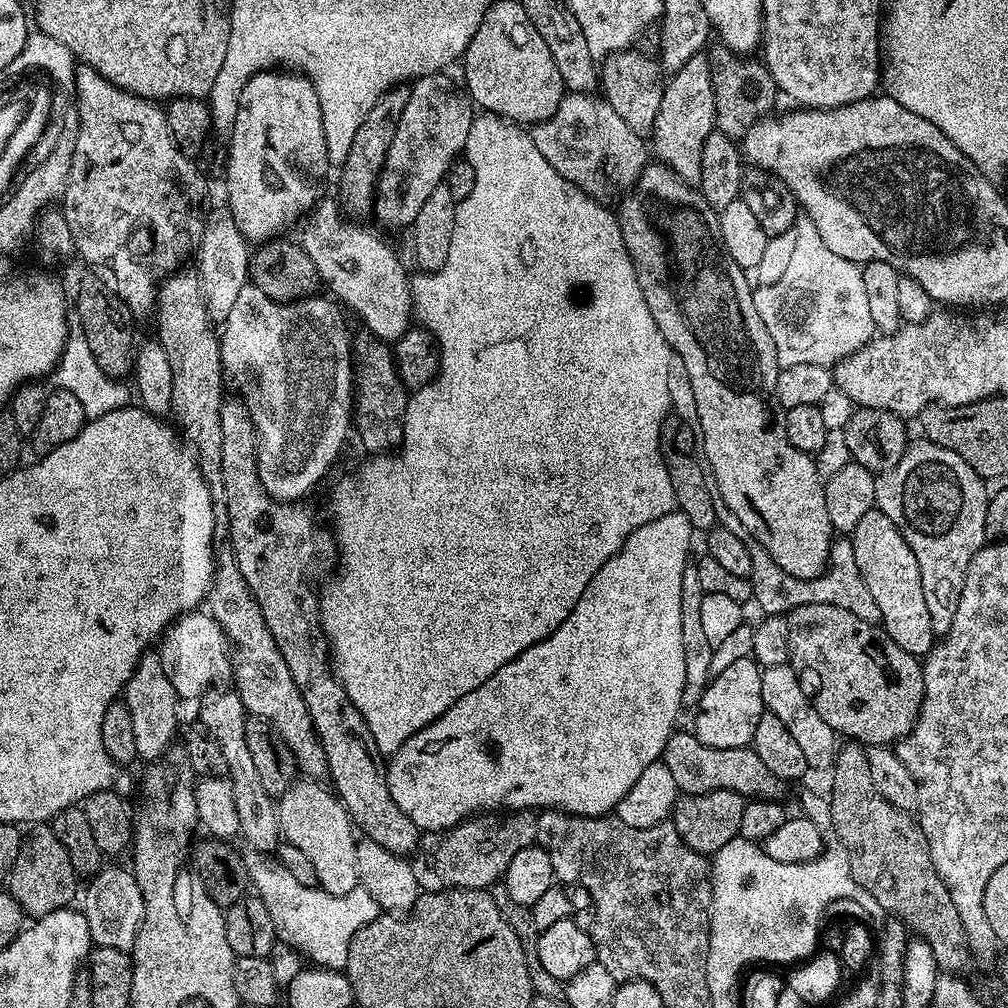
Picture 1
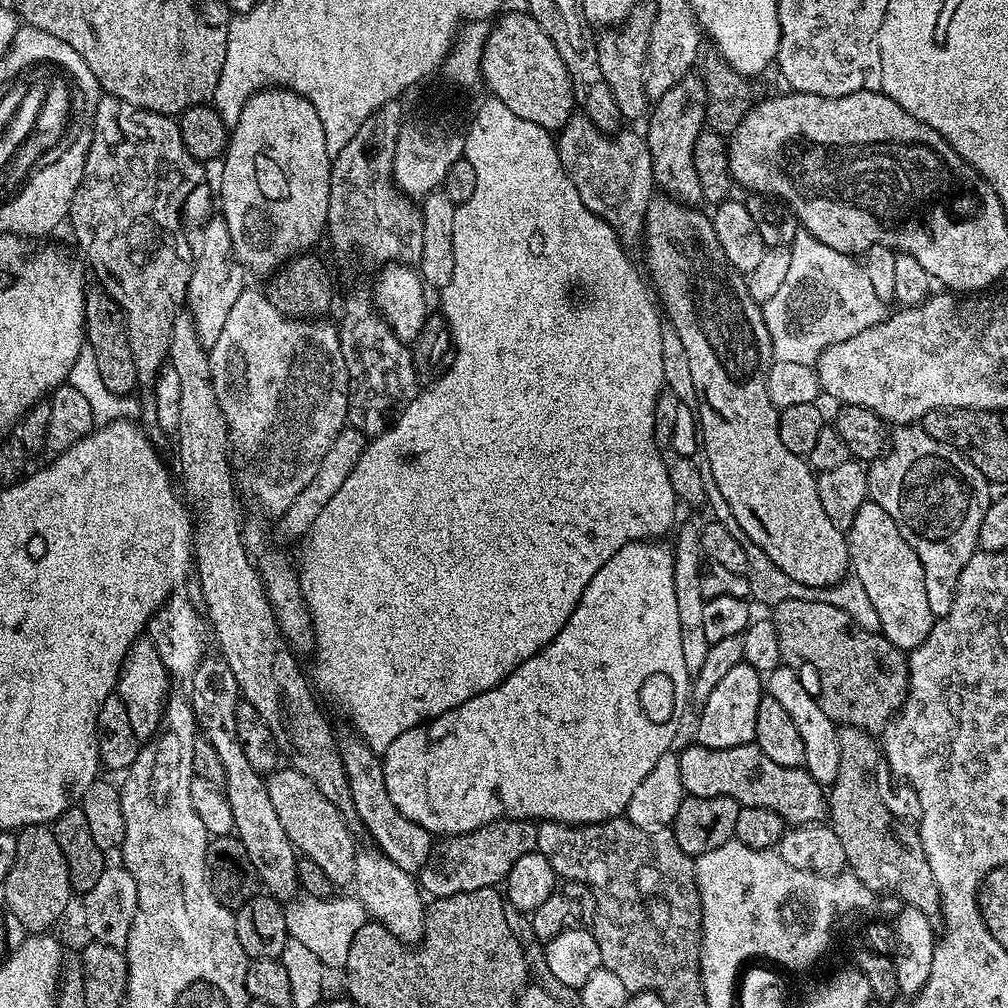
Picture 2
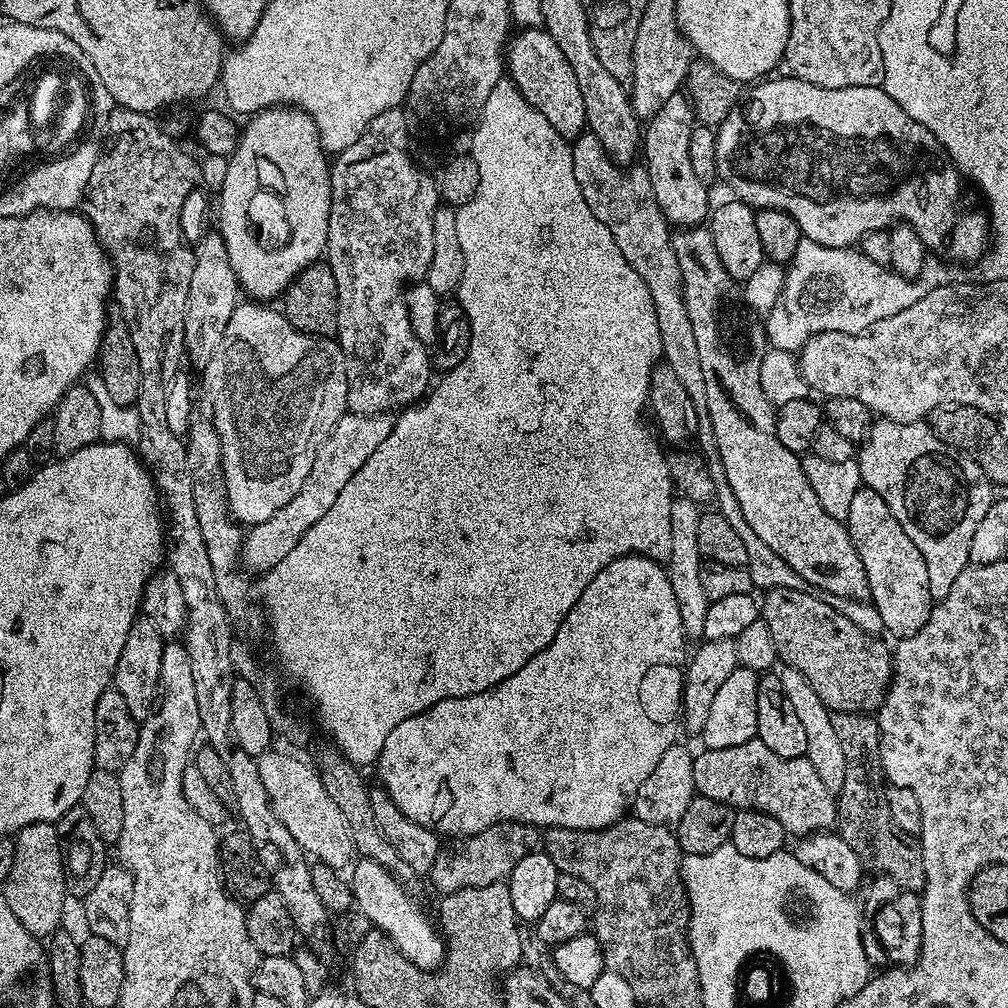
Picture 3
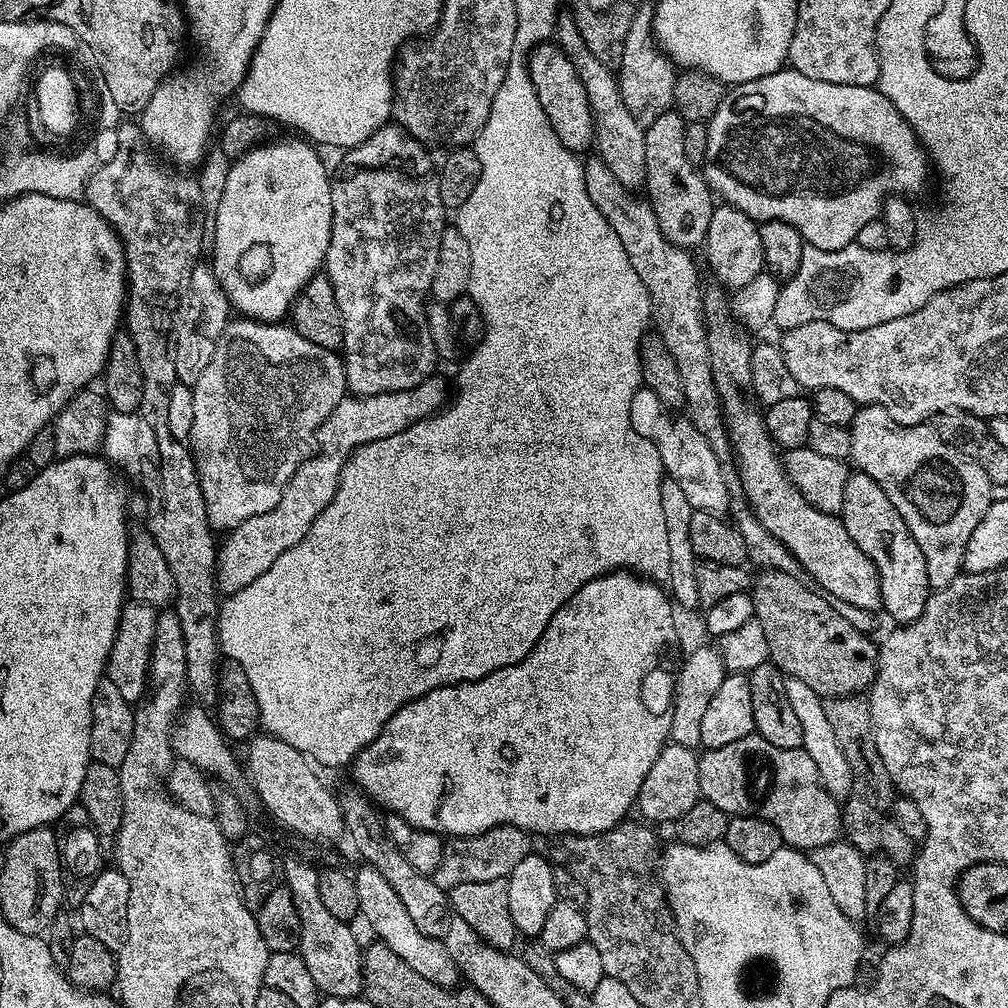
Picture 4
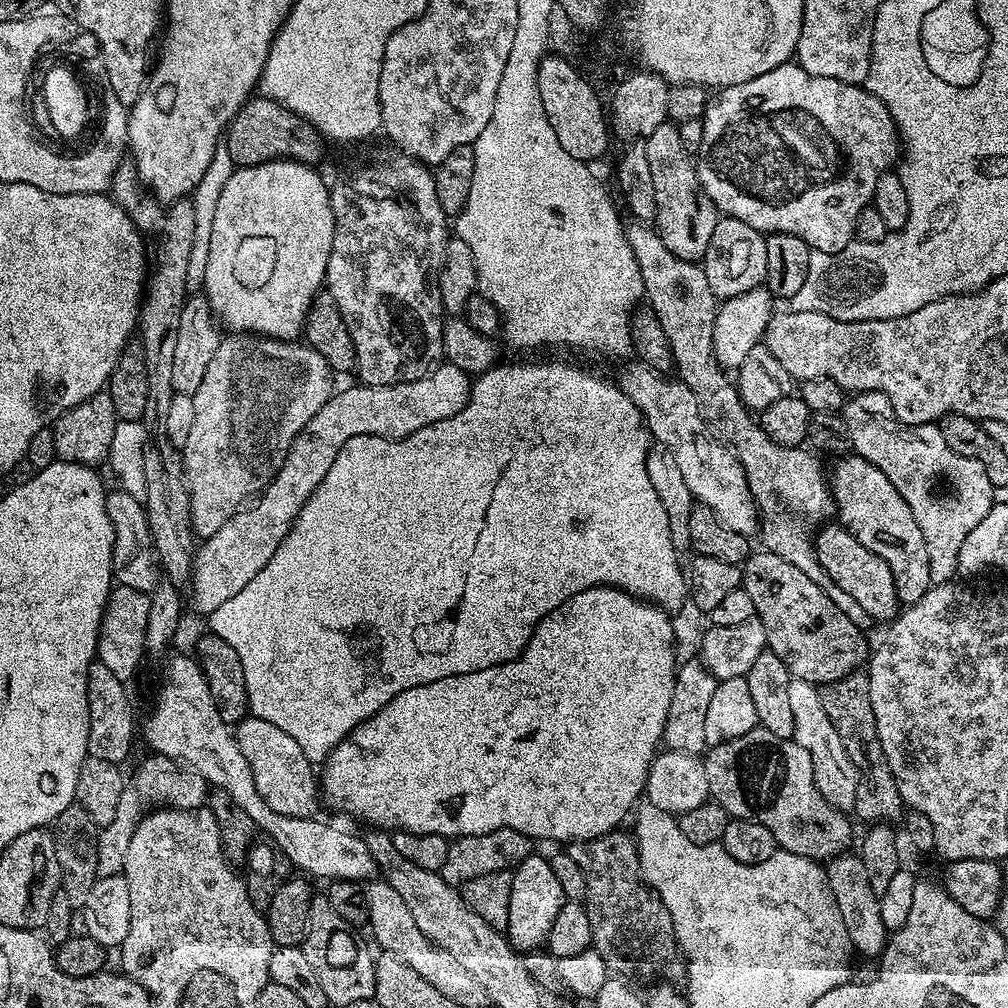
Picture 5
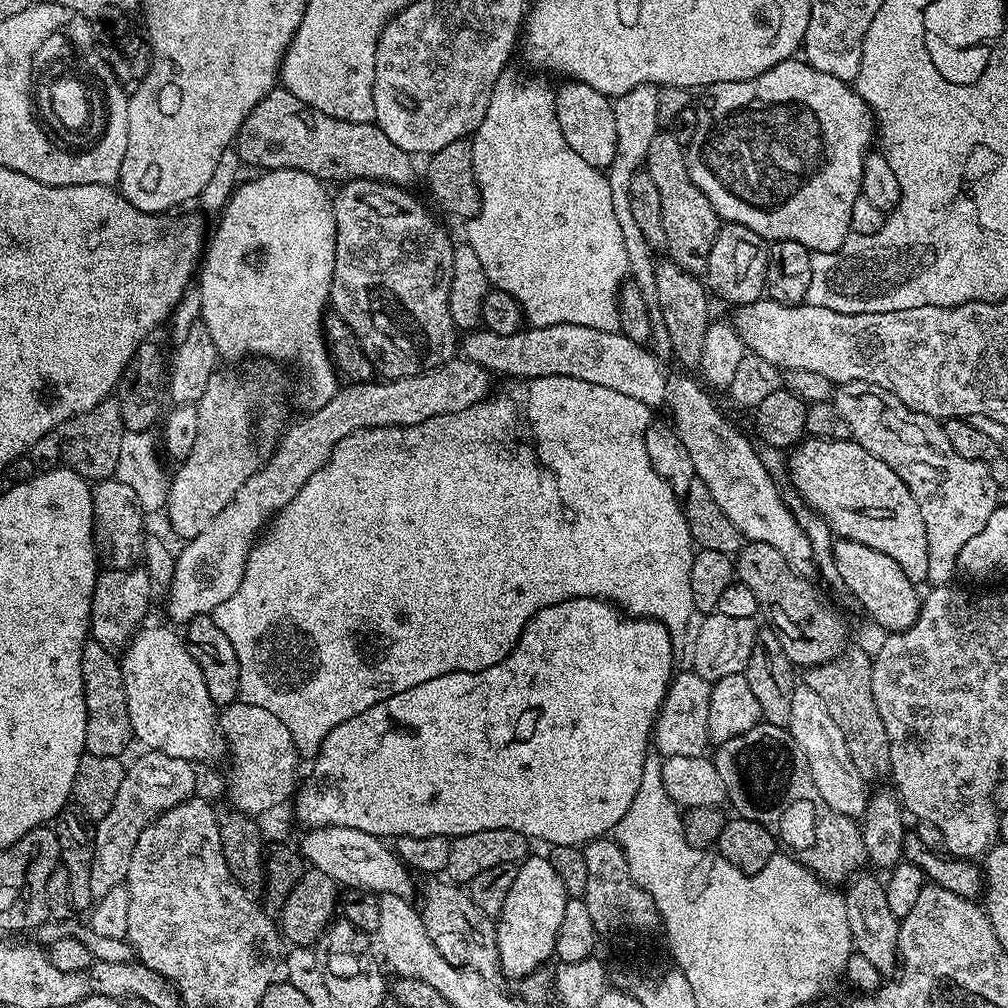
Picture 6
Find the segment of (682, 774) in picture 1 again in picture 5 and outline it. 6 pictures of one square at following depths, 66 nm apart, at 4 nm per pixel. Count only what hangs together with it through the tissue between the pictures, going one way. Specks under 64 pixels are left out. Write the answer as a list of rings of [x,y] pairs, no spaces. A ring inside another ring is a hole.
[[[758,726],[750,730],[750,734],[742,734],[742,738],[711,745],[703,753],[702,759],[709,797],[715,803],[721,804],[728,811],[729,817],[738,820],[757,820],[758,823],[764,824],[766,830],[774,834],[777,845],[783,851],[817,862],[827,862],[851,849],[848,847],[852,844],[853,821],[845,813],[830,806],[826,798],[822,798],[814,782],[814,762],[810,762],[810,754],[803,746],[797,744],[795,739],[778,738],[770,734],[770,730]]]

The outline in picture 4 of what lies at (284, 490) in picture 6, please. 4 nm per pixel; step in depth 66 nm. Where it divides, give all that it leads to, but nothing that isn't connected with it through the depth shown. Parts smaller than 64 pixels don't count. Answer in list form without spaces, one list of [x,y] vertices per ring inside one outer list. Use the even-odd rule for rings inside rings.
[[[436,379],[423,380],[421,384],[410,390],[398,390],[397,392],[374,394],[373,396],[345,395],[344,400],[338,402],[338,406],[334,406],[330,418],[326,418],[326,422],[320,428],[318,433],[320,449],[317,452],[315,449],[304,461],[304,465],[294,474],[294,478],[290,478],[278,506],[274,506],[274,510],[266,510],[266,514],[246,518],[246,522],[242,522],[225,535],[228,537],[222,540],[218,548],[219,591],[224,594],[241,592],[246,586],[250,586],[250,582],[254,582],[254,578],[266,574],[266,570],[270,570],[270,566],[274,566],[274,562],[278,562],[278,558],[282,558],[282,554],[286,554],[286,550],[290,550],[294,546],[298,546],[298,542],[302,542],[302,538],[308,533],[310,526],[318,518],[318,514],[322,514],[322,510],[334,498],[334,494],[338,490],[338,482],[344,469],[344,463],[348,461],[349,456],[360,445],[378,442],[382,438],[390,438],[394,434],[414,426],[419,420],[425,420],[428,416],[433,416],[435,412],[445,407],[450,396],[450,388],[449,385],[447,388],[442,381]]]

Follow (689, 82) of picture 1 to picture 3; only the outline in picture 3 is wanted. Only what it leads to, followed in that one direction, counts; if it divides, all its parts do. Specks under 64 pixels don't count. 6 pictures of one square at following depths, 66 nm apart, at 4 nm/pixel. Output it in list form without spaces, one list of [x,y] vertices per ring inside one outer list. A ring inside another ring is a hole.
[[[677,94],[665,102],[652,120],[647,121],[642,132],[642,164],[648,169],[654,198],[669,225],[680,230],[703,225],[710,216],[709,185],[698,182],[690,167],[690,134],[696,125],[691,100],[687,95]]]

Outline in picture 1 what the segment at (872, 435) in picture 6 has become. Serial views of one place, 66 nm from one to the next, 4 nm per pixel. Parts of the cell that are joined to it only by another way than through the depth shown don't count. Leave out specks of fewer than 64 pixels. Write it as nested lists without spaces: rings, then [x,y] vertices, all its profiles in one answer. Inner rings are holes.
[[[920,438],[917,444],[916,441],[909,443],[908,448],[898,462],[898,466],[894,466],[890,471],[881,472],[876,476],[876,507],[886,514],[886,518],[890,518],[890,522],[894,522],[894,526],[898,526],[898,530],[902,534],[902,538],[906,538],[910,550],[914,550],[914,558],[918,558],[918,574],[922,574],[922,594],[926,598],[926,610],[930,610],[933,633],[943,634],[948,632],[954,622],[954,614],[958,610],[958,602],[962,598],[962,586],[966,582],[966,572],[970,570],[970,560],[974,558],[974,554],[978,554],[978,550],[984,547],[986,543],[984,531],[986,530],[988,501],[989,498],[984,489],[982,477],[963,458],[958,454],[954,454],[954,450],[943,448],[940,444],[936,444],[927,438]]]

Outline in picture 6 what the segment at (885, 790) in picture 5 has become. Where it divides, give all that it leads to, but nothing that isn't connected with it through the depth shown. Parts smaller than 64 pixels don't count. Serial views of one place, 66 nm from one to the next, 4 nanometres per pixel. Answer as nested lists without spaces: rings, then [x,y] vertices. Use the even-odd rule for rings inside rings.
[[[860,648],[853,652],[845,650],[836,660],[809,668],[802,676],[803,687],[814,690],[814,694],[822,698],[830,718],[834,718],[838,730],[842,730],[842,738],[846,738],[846,750],[850,750],[854,766],[858,766],[868,782],[873,782],[879,776],[887,777],[892,771],[890,738],[886,738],[886,726],[882,722],[882,714],[878,714],[878,706],[874,706],[872,662],[873,657],[869,653],[867,656]]]

